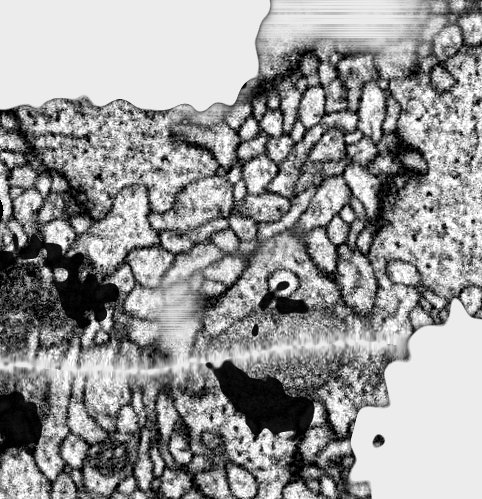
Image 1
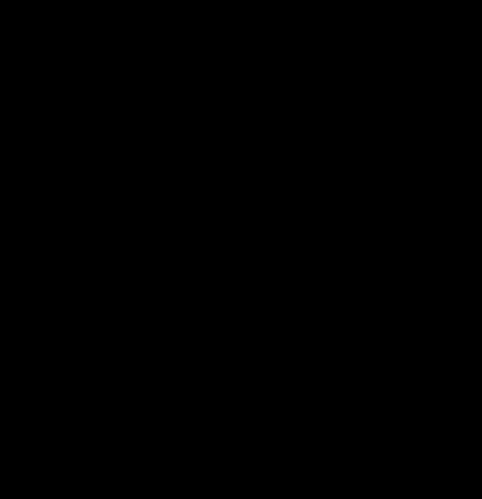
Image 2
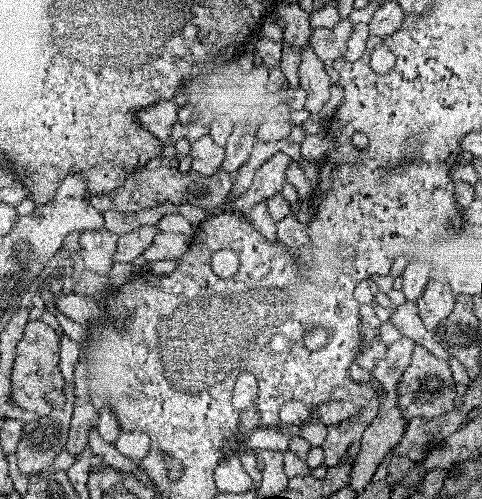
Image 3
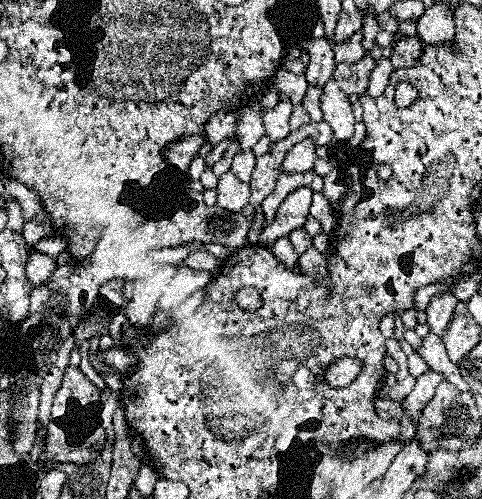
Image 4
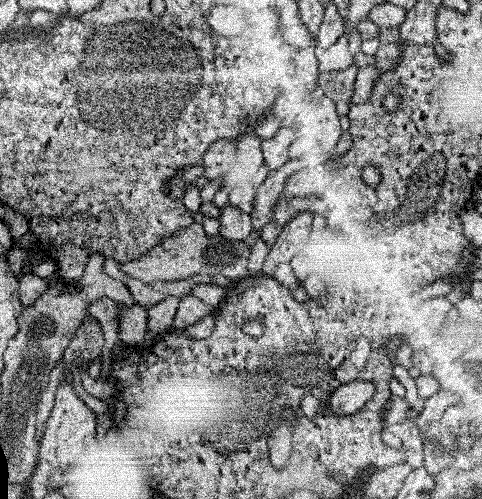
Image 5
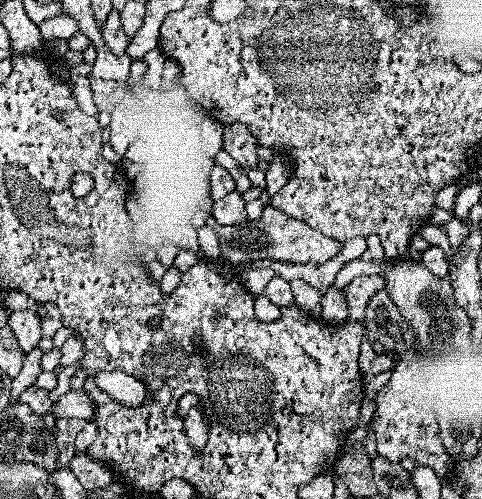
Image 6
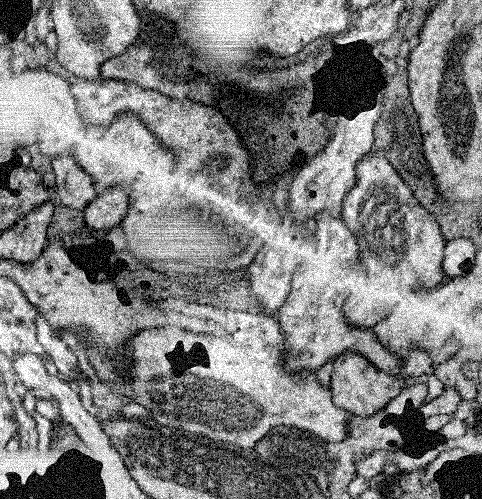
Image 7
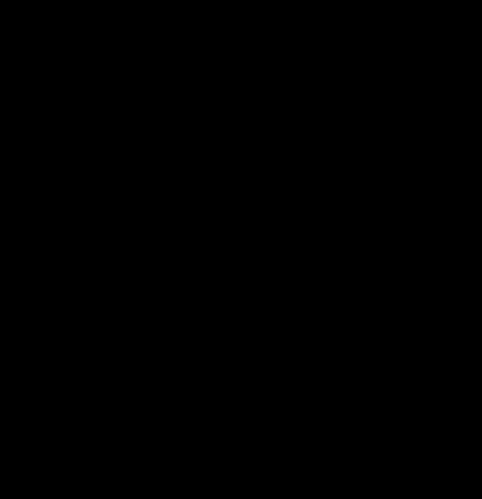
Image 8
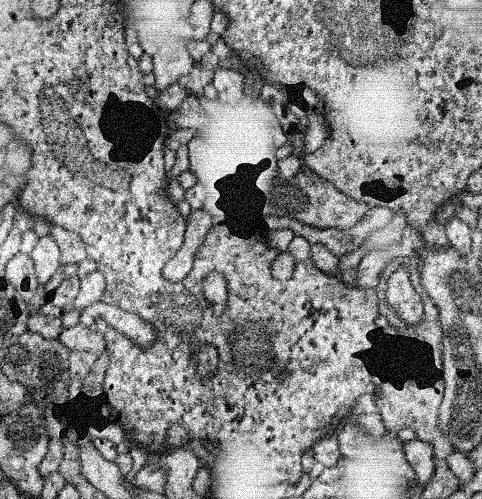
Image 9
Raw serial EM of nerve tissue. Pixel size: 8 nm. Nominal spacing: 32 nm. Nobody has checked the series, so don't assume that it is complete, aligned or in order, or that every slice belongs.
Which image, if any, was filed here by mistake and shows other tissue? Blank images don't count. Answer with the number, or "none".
7

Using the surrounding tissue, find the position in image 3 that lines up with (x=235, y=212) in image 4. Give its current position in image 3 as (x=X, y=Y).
(x=211, y=177)

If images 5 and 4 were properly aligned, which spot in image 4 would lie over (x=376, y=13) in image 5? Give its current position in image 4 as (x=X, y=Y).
(x=393, y=7)

